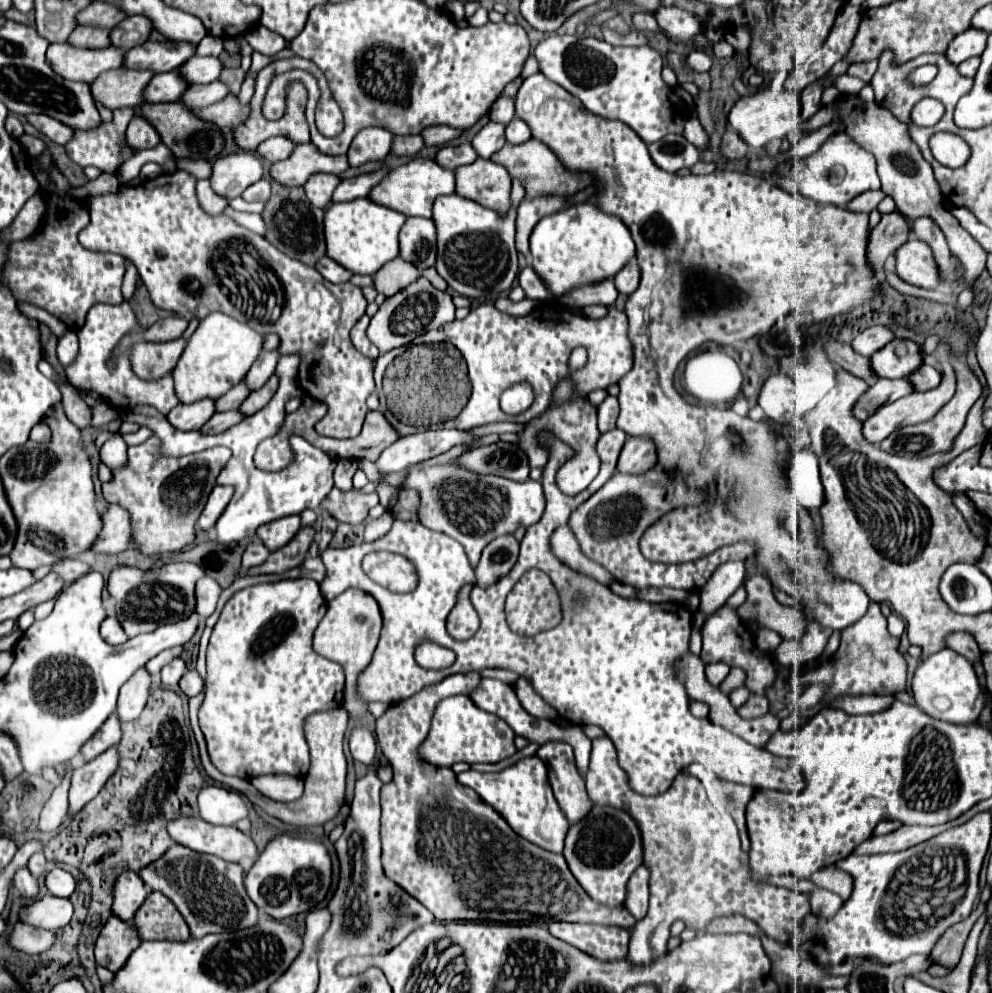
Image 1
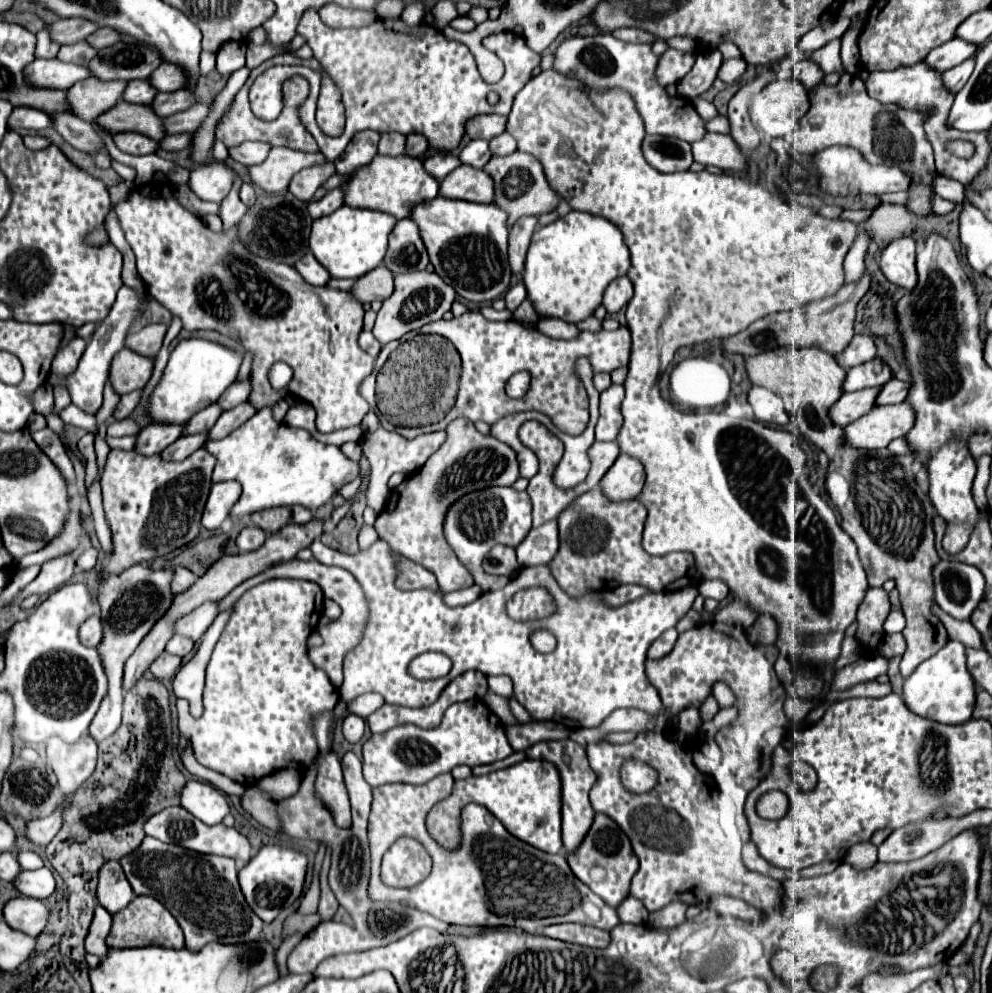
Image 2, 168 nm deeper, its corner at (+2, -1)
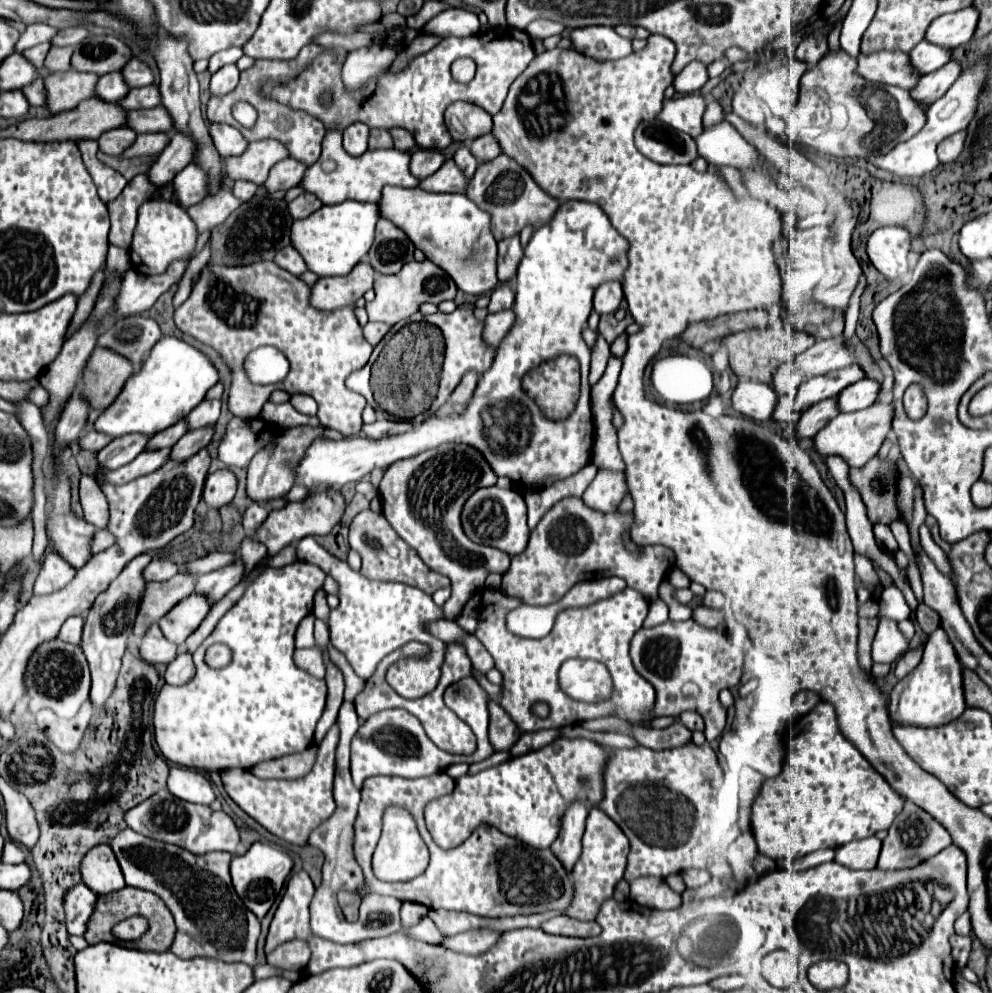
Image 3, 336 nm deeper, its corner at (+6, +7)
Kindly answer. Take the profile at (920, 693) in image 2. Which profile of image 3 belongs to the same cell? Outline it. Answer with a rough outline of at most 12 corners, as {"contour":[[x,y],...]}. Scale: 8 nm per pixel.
{"contour":[[944,628],[890,692],[896,722],[940,726],[966,702]]}

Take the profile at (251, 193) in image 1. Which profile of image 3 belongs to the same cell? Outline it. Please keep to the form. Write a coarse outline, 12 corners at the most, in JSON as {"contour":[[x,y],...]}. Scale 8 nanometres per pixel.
{"contour":[[236,180],[232,194],[240,200],[250,200],[256,184],[248,180]]}

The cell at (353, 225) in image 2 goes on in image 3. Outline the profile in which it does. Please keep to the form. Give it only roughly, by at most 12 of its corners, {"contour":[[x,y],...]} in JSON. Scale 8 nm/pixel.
{"contour":[[346,200],[292,224],[318,276],[348,274],[370,250],[378,204]]}

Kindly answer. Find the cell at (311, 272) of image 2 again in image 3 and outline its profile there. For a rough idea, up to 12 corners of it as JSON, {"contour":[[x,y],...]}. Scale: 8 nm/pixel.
{"contour":[[294,246],[276,254],[274,262],[284,270],[302,276],[308,270]]}

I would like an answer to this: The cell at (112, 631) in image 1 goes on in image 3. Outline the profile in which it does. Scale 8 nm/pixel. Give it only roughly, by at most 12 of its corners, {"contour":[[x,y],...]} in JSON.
{"contour":[[72,616],[62,624],[58,638],[80,644],[84,618]]}

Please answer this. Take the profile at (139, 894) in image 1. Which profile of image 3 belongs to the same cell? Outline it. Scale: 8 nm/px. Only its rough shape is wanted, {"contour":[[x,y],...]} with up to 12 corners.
{"contour":[[108,844],[84,856],[84,884],[98,896],[126,886]]}

